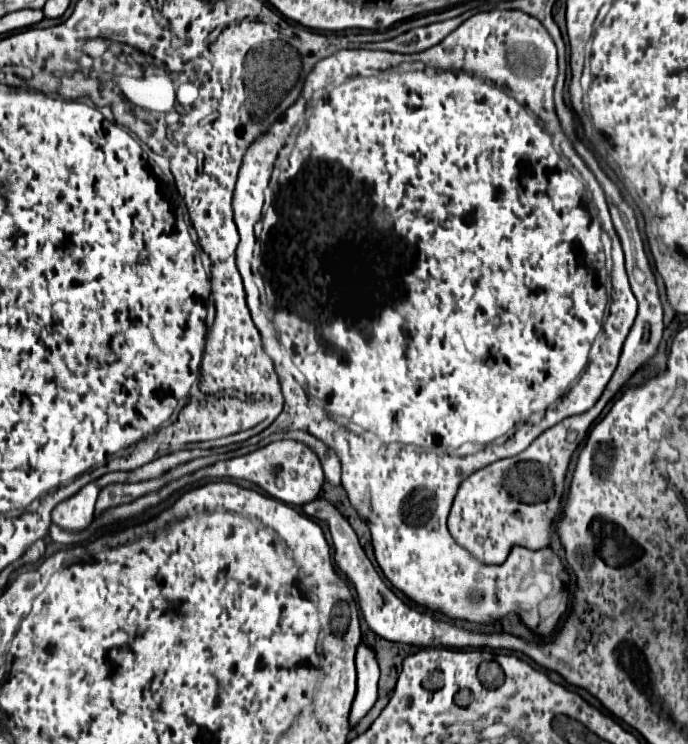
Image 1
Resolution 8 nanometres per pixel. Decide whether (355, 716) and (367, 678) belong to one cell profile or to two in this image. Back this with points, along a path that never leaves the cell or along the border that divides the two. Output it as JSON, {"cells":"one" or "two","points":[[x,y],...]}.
{"cells":"one","points":[[363,696]]}

